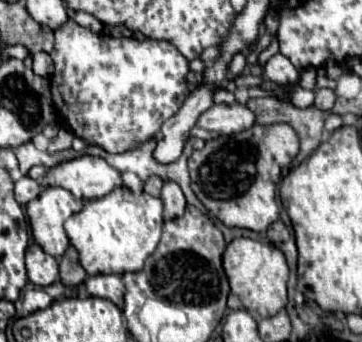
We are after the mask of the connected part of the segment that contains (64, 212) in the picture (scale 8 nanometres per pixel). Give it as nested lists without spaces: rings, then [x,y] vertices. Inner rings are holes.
[[[47,187],[39,199],[27,203],[27,217],[31,225],[33,239],[57,259],[67,251],[69,237],[63,223],[83,207],[83,201],[73,197],[71,191],[63,187]]]

